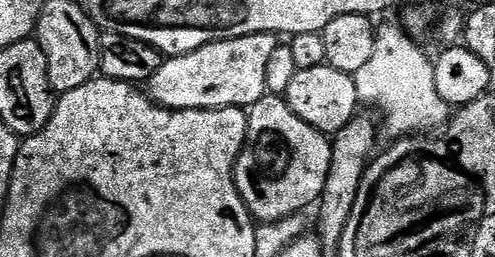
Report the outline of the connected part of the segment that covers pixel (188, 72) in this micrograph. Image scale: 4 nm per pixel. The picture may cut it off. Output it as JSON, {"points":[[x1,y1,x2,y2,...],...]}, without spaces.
{"points":[[260,32,243,38,231,38,199,46,199,50,182,56,162,59,159,70,147,82,150,100,175,110,211,110,212,108,243,108,248,110,259,98,267,95,267,61,278,37]]}

